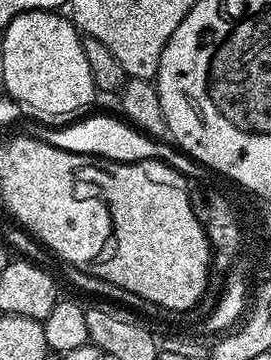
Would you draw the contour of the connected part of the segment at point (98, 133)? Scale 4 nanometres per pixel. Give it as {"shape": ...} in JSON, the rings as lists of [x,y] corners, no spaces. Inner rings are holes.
{"shape":[[[82,116],[80,119],[77,119],[82,119],[82,121],[77,121],[74,123],[74,125],[65,125],[62,127],[62,129],[40,130],[39,136],[41,140],[46,141],[46,143],[49,145],[54,145],[60,149],[66,149],[72,153],[88,153],[89,156],[94,159],[109,159],[114,155],[121,155],[117,153],[130,153],[130,155],[133,156],[130,158],[141,159],[137,157],[149,157],[152,155],[152,153],[154,153],[154,155],[157,156],[159,160],[166,161],[166,163],[169,164],[171,168],[178,169],[178,171],[181,173],[193,173],[195,171],[198,172],[199,166],[192,157],[178,151],[172,144],[154,144],[150,138],[142,135],[140,132],[138,132],[138,130],[134,129],[132,125],[126,123],[124,120],[118,119],[118,121],[116,121],[116,119],[113,117],[84,117],[85,116]]]}

